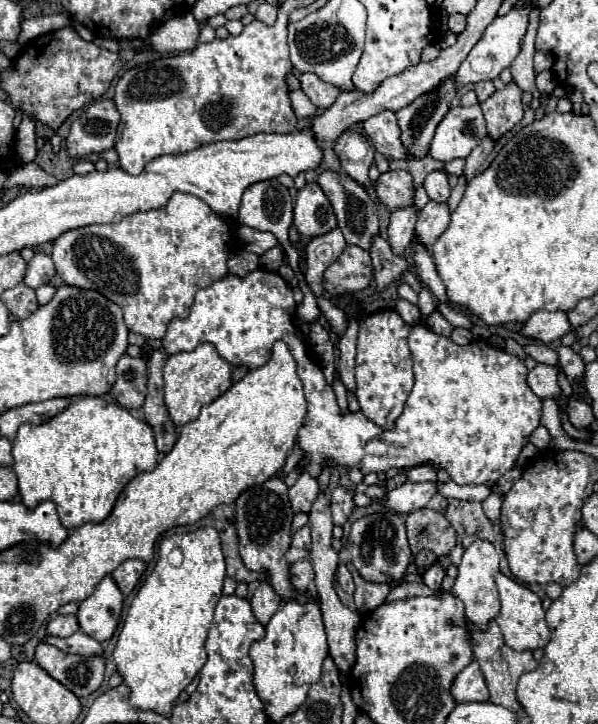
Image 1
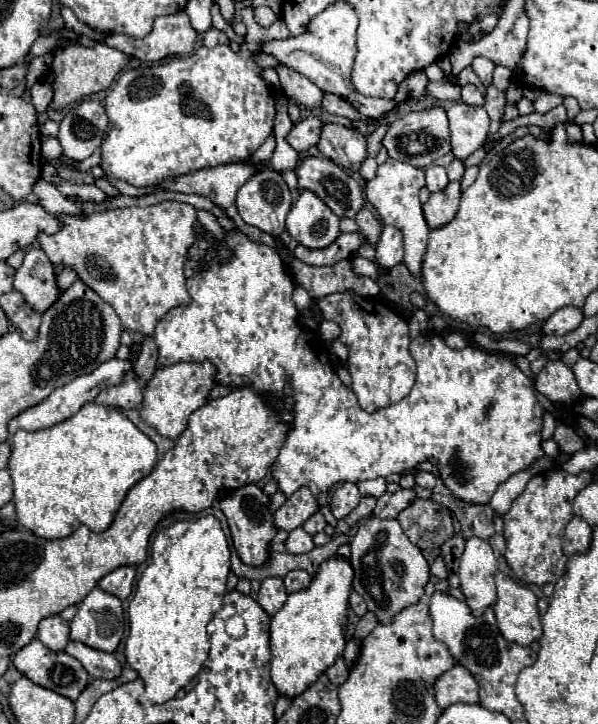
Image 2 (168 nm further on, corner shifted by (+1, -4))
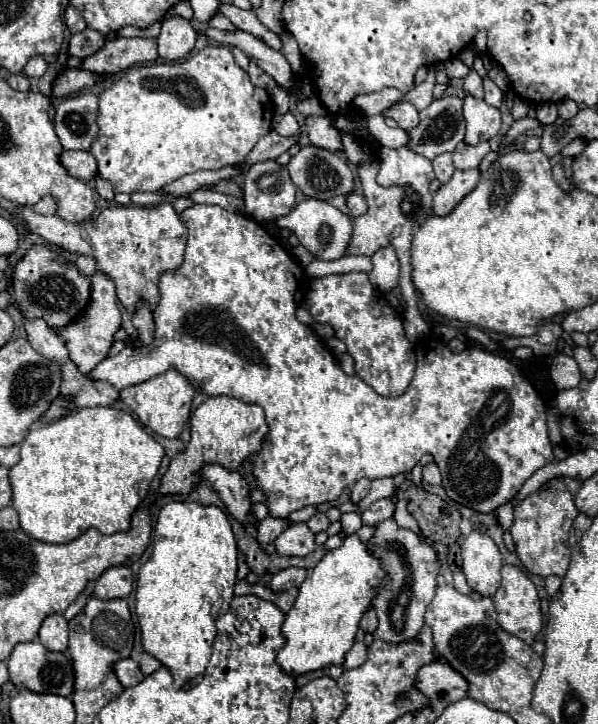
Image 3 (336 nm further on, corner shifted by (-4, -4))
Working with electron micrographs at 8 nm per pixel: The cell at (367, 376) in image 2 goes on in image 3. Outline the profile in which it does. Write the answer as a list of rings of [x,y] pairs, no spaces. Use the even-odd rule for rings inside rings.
[[[343,273],[313,279],[307,303],[315,321],[327,323],[335,329],[335,337],[347,345],[355,359],[355,373],[369,383],[379,395],[397,397],[409,387],[415,373],[413,345],[407,341],[399,313],[385,301],[381,293],[371,287],[367,273]],[[367,283],[369,287],[361,285]]]

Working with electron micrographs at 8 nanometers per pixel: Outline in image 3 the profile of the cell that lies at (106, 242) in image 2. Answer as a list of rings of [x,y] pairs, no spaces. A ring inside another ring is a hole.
[[[161,203],[157,207],[113,205],[103,209],[99,217],[85,223],[67,223],[57,215],[45,217],[35,213],[31,207],[17,207],[17,213],[23,219],[23,227],[41,235],[47,243],[59,245],[69,253],[95,257],[97,271],[107,273],[115,281],[117,297],[131,313],[139,299],[147,301],[149,307],[155,309],[159,301],[159,273],[175,271],[183,263],[187,229],[171,203]]]

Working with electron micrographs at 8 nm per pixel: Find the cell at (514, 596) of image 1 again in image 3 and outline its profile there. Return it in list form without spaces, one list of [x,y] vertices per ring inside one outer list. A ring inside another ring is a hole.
[[[503,565],[501,569],[501,587],[497,589],[497,593],[493,595],[495,601],[495,611],[497,611],[497,623],[511,635],[523,639],[527,645],[533,645],[535,635],[541,631],[543,627],[543,617],[541,617],[541,609],[537,605],[537,589],[533,585],[533,581],[515,565]]]

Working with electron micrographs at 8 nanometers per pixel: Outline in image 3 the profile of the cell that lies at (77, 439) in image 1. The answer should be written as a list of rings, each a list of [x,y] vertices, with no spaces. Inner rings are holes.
[[[113,407],[79,409],[39,429],[31,429],[21,443],[21,461],[9,473],[13,489],[11,505],[19,513],[21,529],[29,537],[45,543],[69,543],[89,527],[105,535],[129,531],[131,517],[147,499],[163,455],[163,447],[129,413]]]

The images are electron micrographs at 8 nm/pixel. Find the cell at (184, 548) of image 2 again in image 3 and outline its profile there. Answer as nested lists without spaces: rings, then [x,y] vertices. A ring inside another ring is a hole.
[[[171,501],[161,507],[153,531],[153,553],[137,575],[135,613],[141,627],[141,641],[147,653],[157,657],[173,675],[175,687],[201,675],[211,657],[211,645],[217,635],[215,621],[234,597],[237,582],[237,543],[227,515],[217,505],[199,505],[195,501]]]

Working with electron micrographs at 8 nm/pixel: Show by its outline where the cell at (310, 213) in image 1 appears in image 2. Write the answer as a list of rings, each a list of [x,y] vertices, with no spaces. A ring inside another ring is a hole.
[[[302,191],[286,217],[288,233],[308,249],[328,247],[338,235],[338,217],[312,191]]]

